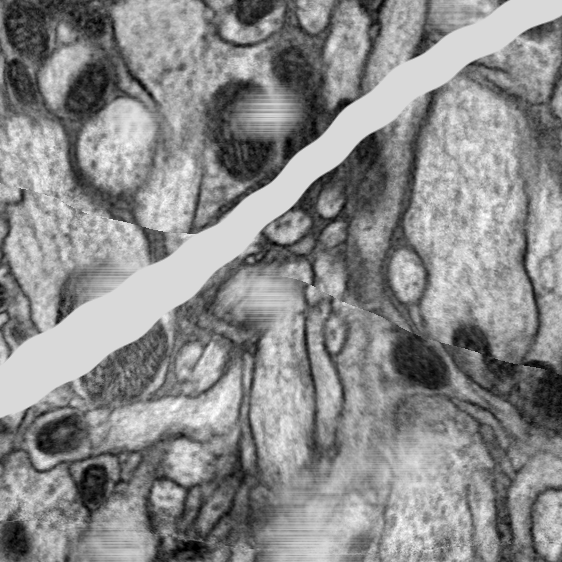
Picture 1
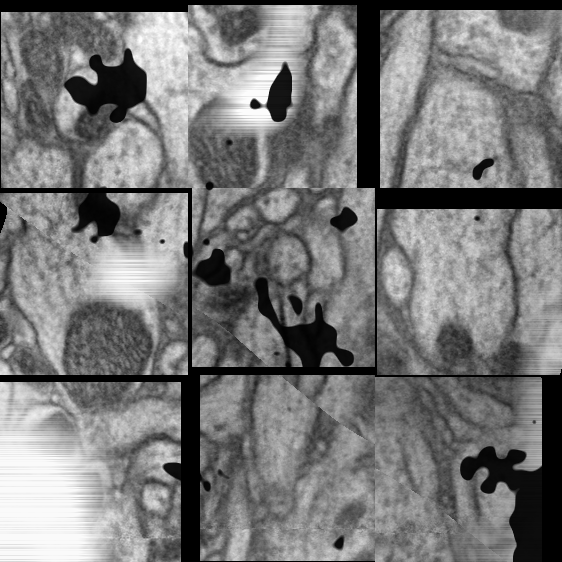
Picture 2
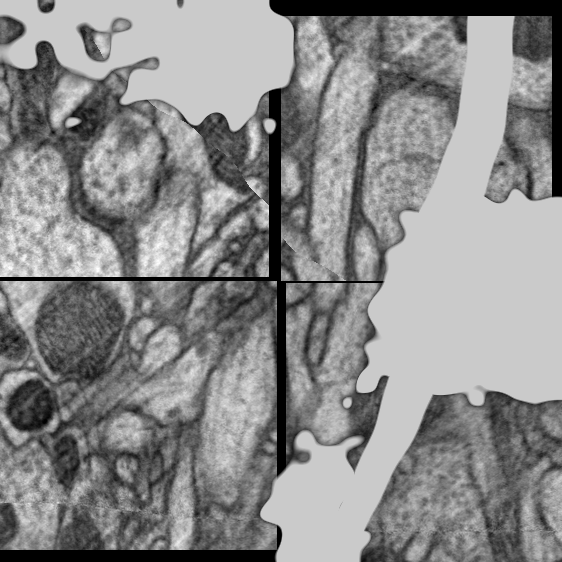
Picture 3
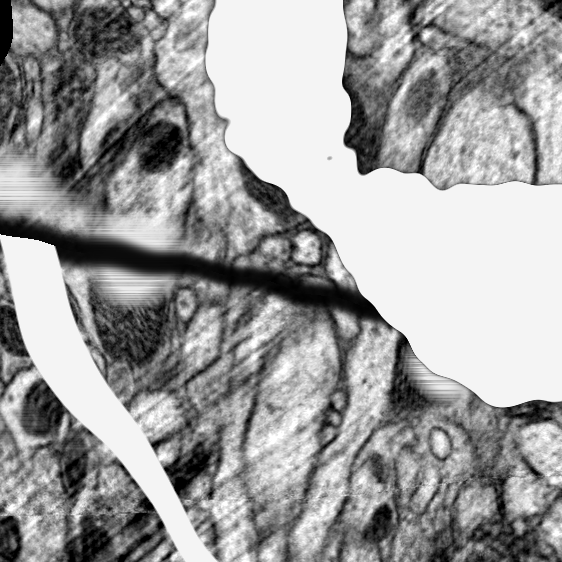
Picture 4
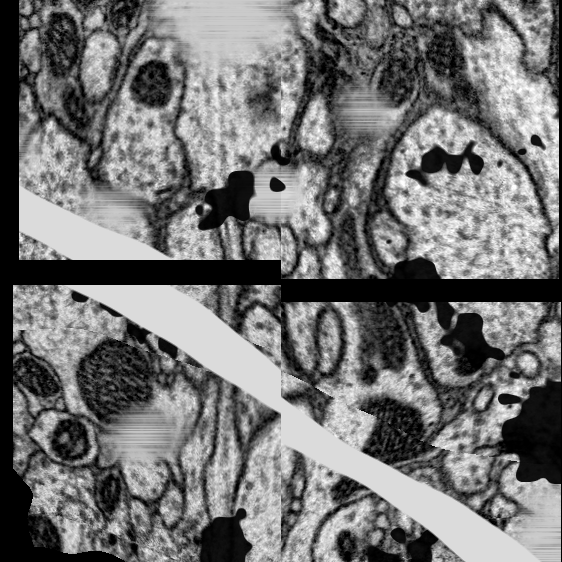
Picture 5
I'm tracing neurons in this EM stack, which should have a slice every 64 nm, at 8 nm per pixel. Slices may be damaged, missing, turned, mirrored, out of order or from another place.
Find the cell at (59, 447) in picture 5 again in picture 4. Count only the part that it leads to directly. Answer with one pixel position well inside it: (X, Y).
(35, 404)

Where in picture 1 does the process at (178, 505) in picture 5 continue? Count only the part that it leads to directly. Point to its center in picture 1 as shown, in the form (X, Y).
(168, 496)

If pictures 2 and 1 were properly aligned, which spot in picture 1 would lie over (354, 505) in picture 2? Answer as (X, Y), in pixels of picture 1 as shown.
(365, 530)

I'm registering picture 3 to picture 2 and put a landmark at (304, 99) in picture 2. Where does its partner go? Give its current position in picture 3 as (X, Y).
(288, 98)

